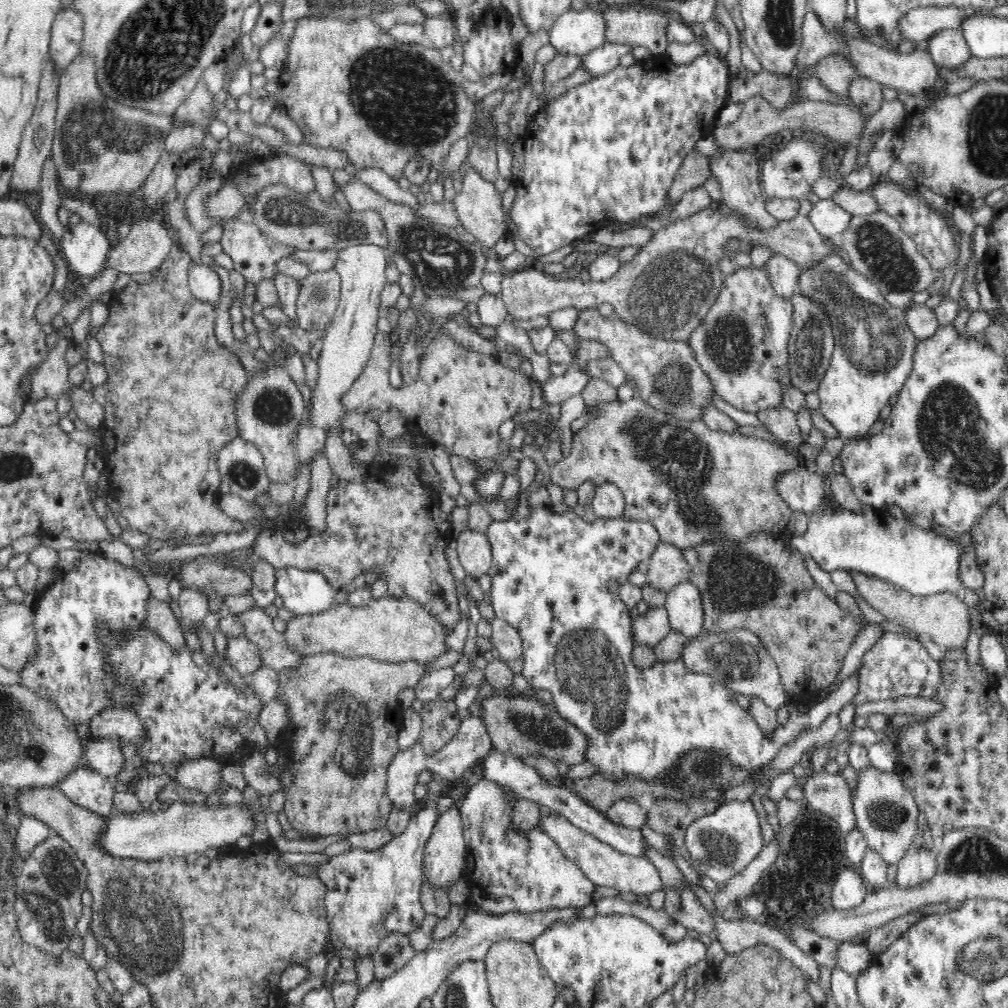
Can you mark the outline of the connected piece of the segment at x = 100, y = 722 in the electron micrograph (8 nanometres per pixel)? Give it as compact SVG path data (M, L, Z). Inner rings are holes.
M121 707L104 708L90 720L92 737L112 740L120 737L126 742L144 744L145 728L142 719L130 709Z

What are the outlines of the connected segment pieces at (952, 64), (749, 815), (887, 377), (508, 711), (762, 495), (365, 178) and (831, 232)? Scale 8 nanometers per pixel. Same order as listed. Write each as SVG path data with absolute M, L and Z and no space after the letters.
M950 28L928 39L927 50L936 66L942 69L959 69L972 55L961 30Z
M747 799L722 804L712 810L711 814L704 814L703 817L688 822L688 826L684 826L684 845L680 847L680 850L688 850L690 865L698 874L702 873L704 877L708 877L709 880L714 880L722 886L734 875L740 874L756 858L756 855L762 850L762 846L762 828L756 817L755 805L750 804Z
M836 256L808 270L800 268L797 291L819 302L829 317L829 323L834 326L833 355L816 391L819 396L820 412L836 428L840 438L849 442L851 438L856 438L855 440L868 438L866 434L880 417L882 407L889 403L888 400L894 394L900 392L912 370L912 354L916 350L914 344L919 342L919 339L914 336L906 323L905 309L898 309L897 306L888 304L874 283L844 261Z
M490 696L482 700L482 721L490 732L493 746L496 750L508 755L526 758L530 754L544 754L554 764L562 760L569 764L586 762L587 748L592 740L588 735L576 729L573 724L564 720L554 707L540 704L532 698L512 698L512 696Z
M634 396L634 400L609 399L608 402L602 402L596 418L586 428L574 433L576 436L574 436L570 455L551 466L550 476L542 480L543 485L547 485L550 481L550 483L560 487L562 491L567 489L576 491L586 481L600 479L614 483L625 497L624 516L627 516L628 520L644 520L652 523L664 543L677 546L680 549L688 549L703 545L704 541L747 541L748 537L755 537L756 534L770 534L774 530L786 531L791 522L792 508L784 503L784 499L780 498L780 492L776 491L776 484L778 484L780 474L790 473L792 469L799 468L799 458L790 456L788 452L774 443L770 443L770 441L755 436L728 434L727 431L706 426L702 420L676 418L674 414L668 414L666 410L658 410L656 407L650 406L645 400L636 400L636 396Z
M364 168L362 171L355 173L353 177L353 179L357 179L360 183L374 189L394 203L408 205L414 211L420 209L416 194L410 191L410 188L403 190L396 179L388 176L380 168Z
M820 199L813 204L809 219L820 234L838 238L851 219L851 214L838 206L832 199Z

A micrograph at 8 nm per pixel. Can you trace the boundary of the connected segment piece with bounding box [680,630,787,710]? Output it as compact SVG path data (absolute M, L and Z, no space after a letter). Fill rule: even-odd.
M750 630L708 632L703 638L698 635L689 639L680 659L690 670L715 678L716 682L727 686L734 693L757 696L770 708L777 710L784 705L787 694L777 664L763 643L760 637Z

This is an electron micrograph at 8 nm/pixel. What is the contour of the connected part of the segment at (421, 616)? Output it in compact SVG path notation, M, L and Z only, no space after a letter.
M389 594L360 607L345 603L317 614L296 615L286 623L283 636L289 648L304 657L328 652L346 658L370 657L398 663L413 660L426 665L446 652L444 640L452 630L452 627L443 626L415 599L394 599Z

